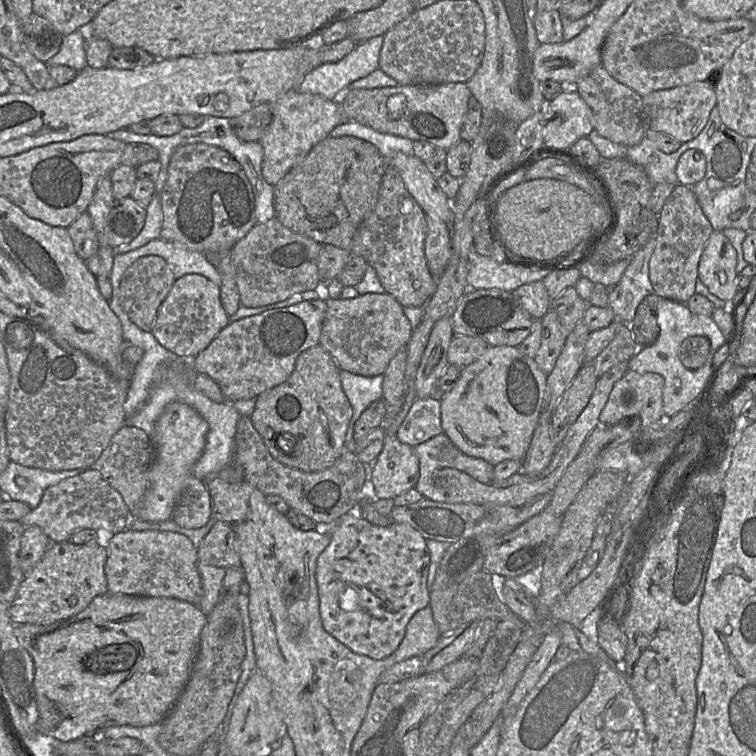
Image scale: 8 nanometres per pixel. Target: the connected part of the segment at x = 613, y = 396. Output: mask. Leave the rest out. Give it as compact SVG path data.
M628 370L618 380L608 397L608 400L599 415L599 423L607 426L633 427L634 419L638 418L643 432L651 427L662 427L660 423L667 417L663 413L663 388L664 378L653 372L640 373Z

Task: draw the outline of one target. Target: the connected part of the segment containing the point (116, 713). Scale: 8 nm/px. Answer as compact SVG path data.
M109 592L96 596L82 612L68 620L47 626L14 624L14 634L19 643L27 650L34 664L34 690L39 713L37 722L38 733L52 736L62 742L68 742L83 737L99 738L99 734L102 734L108 727L143 727L161 723L174 706L190 677L194 661L198 654L200 635L206 624L206 619L207 616L197 605L176 598L141 597L112 594Z

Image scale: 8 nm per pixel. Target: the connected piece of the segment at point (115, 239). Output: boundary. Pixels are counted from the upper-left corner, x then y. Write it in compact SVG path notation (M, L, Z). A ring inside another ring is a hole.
M131 196L114 199L107 218L108 246L116 247L130 243L141 232L146 217L146 208Z

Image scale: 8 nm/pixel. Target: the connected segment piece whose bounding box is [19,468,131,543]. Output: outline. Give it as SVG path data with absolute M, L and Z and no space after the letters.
M87 468L46 488L39 505L19 521L24 526L40 527L51 543L61 543L68 542L70 536L82 528L116 534L127 529L130 519L131 512L121 494L103 479L99 471Z

